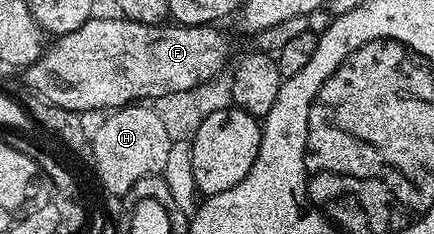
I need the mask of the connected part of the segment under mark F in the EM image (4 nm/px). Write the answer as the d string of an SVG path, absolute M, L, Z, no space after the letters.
M92 16L85 24L81 24L81 28L77 28L77 32L58 35L52 41L55 43L52 46L50 43L44 49L43 55L32 66L22 71L21 77L28 91L34 91L44 102L50 102L63 109L78 112L103 109L106 111L108 108L129 106L140 100L154 100L167 93L197 88L228 69L227 57L231 54L231 46L227 43L226 36L219 31L218 25L163 26L167 24L139 23L124 16L99 17Z

